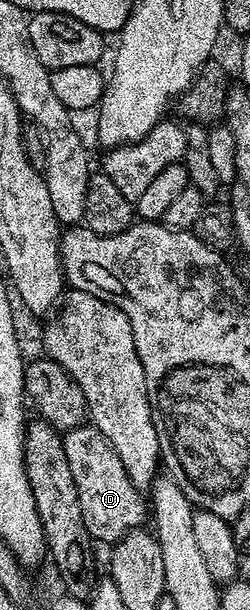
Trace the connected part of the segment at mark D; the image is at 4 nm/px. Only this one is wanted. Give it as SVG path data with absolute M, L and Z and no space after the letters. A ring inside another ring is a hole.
M92 423L64 430L61 442L75 479L75 491L79 491L79 511L83 511L83 527L87 527L94 542L116 543L132 529L142 528L147 521L147 501L142 490L127 475L123 459L115 447Z

